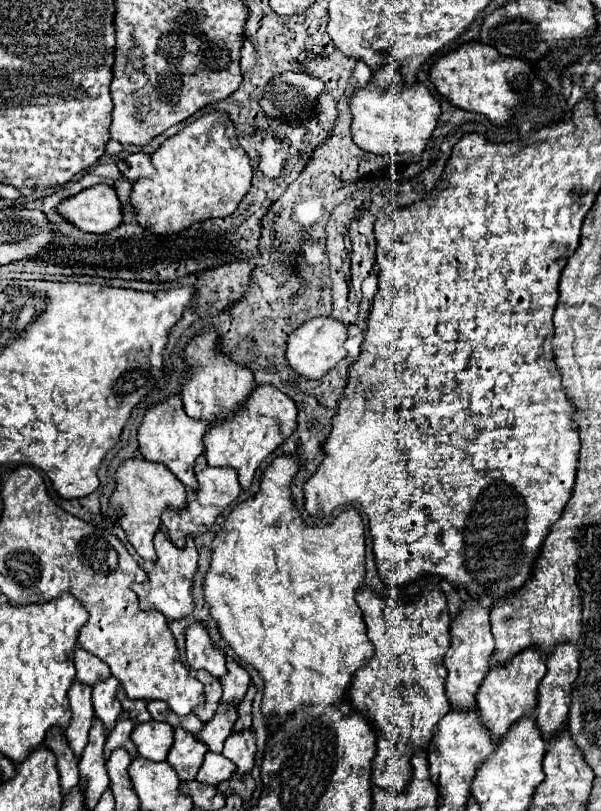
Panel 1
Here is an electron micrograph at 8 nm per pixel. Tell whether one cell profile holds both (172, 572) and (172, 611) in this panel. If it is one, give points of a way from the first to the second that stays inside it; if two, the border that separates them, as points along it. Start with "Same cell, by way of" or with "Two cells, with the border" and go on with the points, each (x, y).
Same cell, by way of (182, 593), (181, 606)

